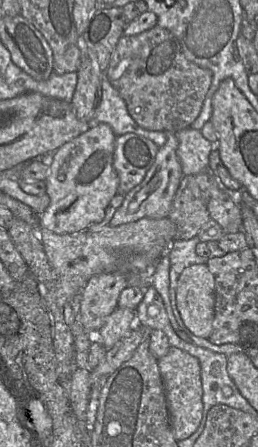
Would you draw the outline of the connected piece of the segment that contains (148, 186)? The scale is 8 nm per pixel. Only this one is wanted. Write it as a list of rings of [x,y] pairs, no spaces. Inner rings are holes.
[[[166,132],[166,135],[166,143],[159,148],[153,165],[142,182],[124,196],[121,206],[110,220],[110,226],[120,226],[143,218],[163,219],[168,217],[183,173],[176,153],[178,147],[176,133]]]

